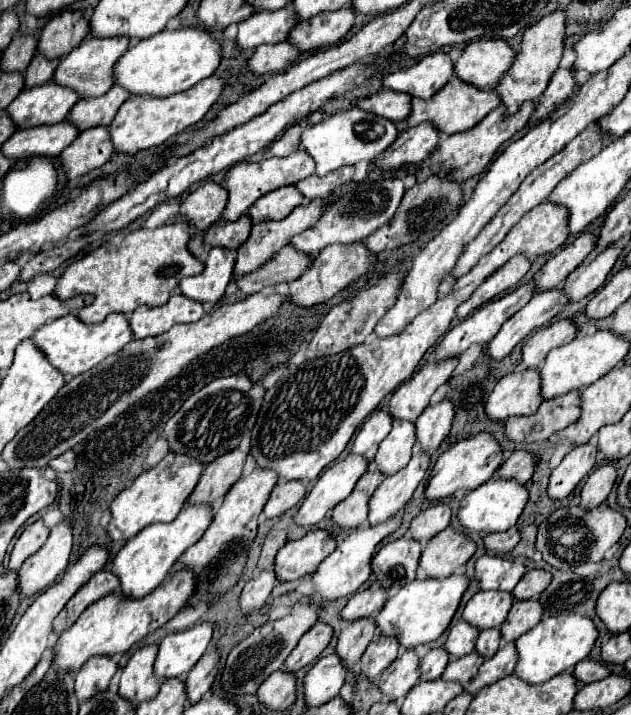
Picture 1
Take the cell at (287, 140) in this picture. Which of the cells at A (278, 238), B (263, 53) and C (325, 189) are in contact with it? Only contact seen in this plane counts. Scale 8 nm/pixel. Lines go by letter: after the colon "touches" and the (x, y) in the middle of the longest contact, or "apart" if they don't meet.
A: apart
B: apart
C: apart

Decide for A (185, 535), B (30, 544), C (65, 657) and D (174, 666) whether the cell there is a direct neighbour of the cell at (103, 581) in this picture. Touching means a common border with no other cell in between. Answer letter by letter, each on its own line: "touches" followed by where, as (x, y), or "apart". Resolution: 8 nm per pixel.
A: touches (115, 576)
B: apart
C: touches (85, 609)
D: apart

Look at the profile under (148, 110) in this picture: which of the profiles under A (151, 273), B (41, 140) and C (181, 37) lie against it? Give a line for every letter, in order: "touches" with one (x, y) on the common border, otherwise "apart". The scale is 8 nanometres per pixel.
A: apart
B: apart
C: touches (173, 93)

